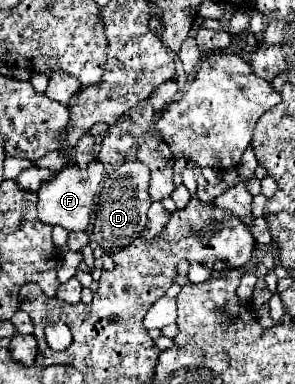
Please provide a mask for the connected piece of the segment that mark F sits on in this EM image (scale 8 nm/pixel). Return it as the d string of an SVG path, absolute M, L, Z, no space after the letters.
M90 162L90 166L84 170L78 168L76 164L60 170L58 176L50 180L50 184L42 184L42 188L38 190L38 198L40 198L38 220L44 224L52 224L52 226L62 226L68 232L86 230L90 224L92 206L100 192L102 178L104 178L104 164L98 164L98 162Z

